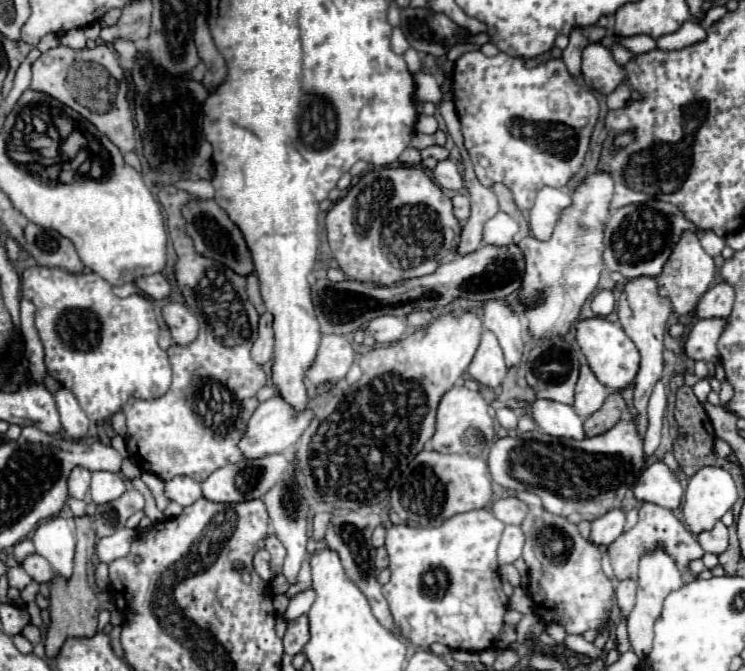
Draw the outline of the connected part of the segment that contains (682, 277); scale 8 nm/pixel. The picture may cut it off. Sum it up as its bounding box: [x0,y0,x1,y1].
[660,232,716,316]

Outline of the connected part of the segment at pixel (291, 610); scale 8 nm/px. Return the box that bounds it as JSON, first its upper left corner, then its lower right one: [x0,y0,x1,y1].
[282,590,314,622]

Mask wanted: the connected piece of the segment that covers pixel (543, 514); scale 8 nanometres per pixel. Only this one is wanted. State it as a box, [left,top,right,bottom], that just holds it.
[516,492,614,634]

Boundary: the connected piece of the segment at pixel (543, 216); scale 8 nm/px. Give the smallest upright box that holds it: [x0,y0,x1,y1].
[530,186,570,240]

